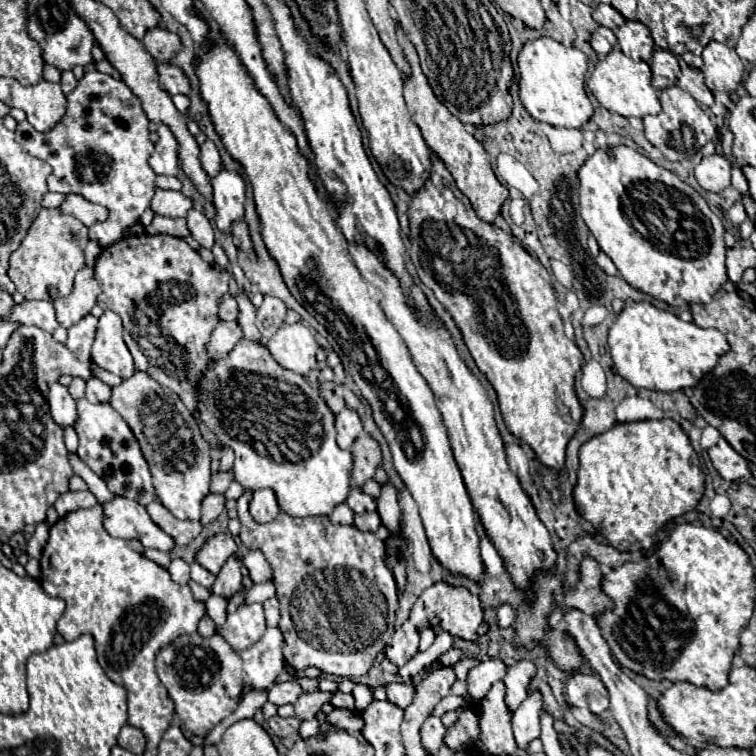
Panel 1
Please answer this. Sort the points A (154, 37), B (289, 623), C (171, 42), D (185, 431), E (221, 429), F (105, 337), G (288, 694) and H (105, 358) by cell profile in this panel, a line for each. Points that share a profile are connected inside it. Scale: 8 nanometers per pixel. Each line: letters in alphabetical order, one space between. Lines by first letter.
A C
B
D
E
F H
G

